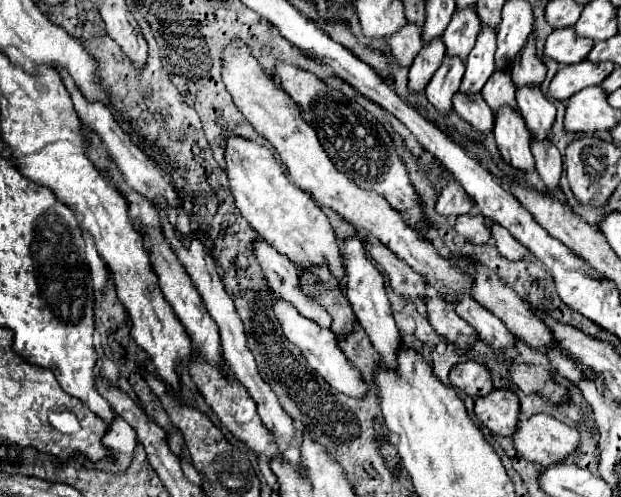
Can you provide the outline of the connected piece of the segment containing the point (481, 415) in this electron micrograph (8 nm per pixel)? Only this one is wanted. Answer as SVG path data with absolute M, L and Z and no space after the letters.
M494 389L476 399L476 417L494 435L516 433L520 415L520 399L510 389Z

